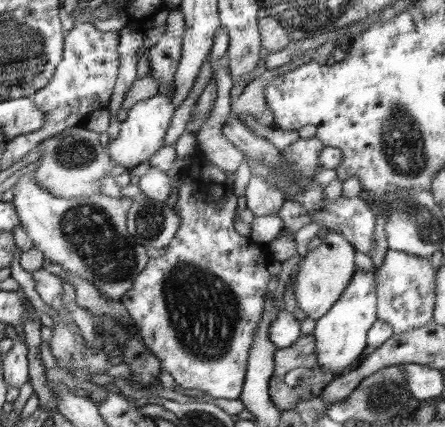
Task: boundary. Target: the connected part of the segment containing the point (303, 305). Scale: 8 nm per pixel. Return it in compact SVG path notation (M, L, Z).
M339 232L327 233L327 237L317 248L308 250L298 267L297 279L294 281L298 307L307 317L314 320L323 318L348 290L353 274L356 273L355 251L354 245Z

